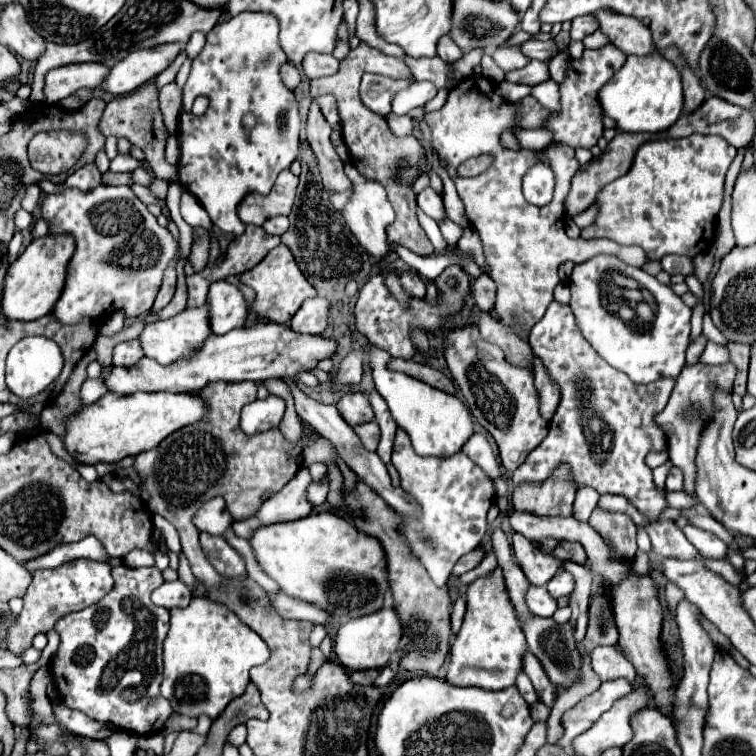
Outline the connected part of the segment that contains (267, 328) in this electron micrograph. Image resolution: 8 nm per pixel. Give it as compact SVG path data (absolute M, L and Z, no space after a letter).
M259 321L251 327L233 329L225 335L209 337L191 357L183 357L175 363L161 365L155 359L143 357L137 365L129 369L113 367L109 373L107 387L113 393L131 395L137 391L171 391L171 393L193 393L201 391L213 381L253 381L263 383L269 379L291 379L297 381L301 371L311 371L323 359L333 359L337 355L337 341L323 335L301 335L289 325Z

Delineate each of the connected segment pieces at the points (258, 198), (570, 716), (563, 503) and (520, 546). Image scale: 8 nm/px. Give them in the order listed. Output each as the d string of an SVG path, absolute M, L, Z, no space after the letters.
M289 169L281 171L269 195L263 197L259 193L251 193L249 197L245 197L245 201L241 201L239 205L241 221L259 227L275 215L289 215L295 201L295 189L297 177Z
M621 679L607 681L595 693L587 695L575 707L571 707L569 711L565 711L563 717L561 717L563 735L559 737L557 747L569 749L571 743L573 743L573 739L577 735L581 735L583 731L587 731L605 711L611 709L611 705L613 705L613 701L617 701L617 697L623 697L631 689L633 687L627 681L621 681Z
M559 465L551 477L547 477L543 483L523 483L517 485L513 495L511 495L511 505L513 509L519 511L529 511L535 515L561 515L569 517L573 509L573 499L575 499L575 483L571 481L571 469L567 465Z
M521 533L513 535L513 553L531 585L545 585L563 565L563 561L537 551Z

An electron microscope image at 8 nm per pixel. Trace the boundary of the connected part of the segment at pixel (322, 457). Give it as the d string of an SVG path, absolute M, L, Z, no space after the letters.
M317 437L315 443L311 447L305 449L305 465L311 465L315 461L321 461L321 463L335 463L333 459L333 453L335 453L335 447L331 441L323 439L323 437Z

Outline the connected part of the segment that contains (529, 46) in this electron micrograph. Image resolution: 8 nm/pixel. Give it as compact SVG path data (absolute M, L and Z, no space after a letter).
M531 39L531 41L525 41L519 45L521 47L521 53L527 55L529 59L539 59L539 61L545 61L547 57L555 55L559 49L555 45L555 41L539 41L539 39Z

